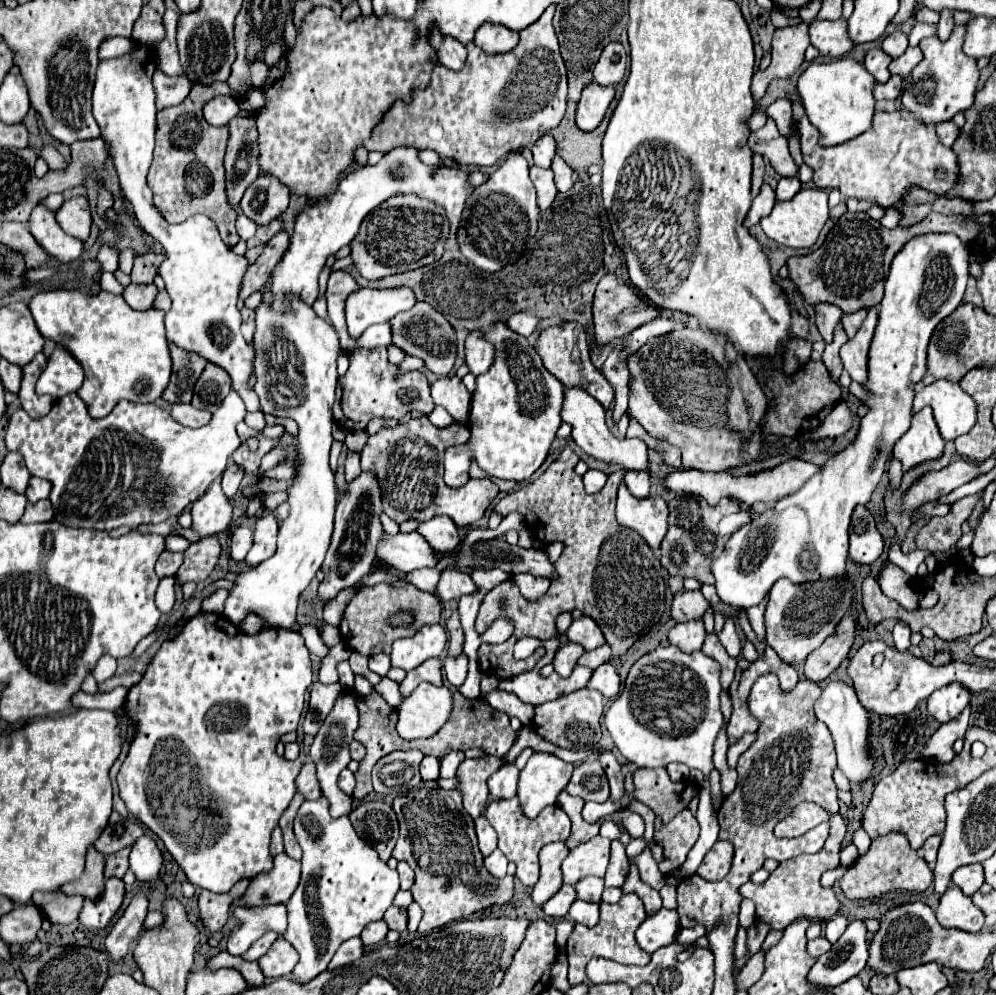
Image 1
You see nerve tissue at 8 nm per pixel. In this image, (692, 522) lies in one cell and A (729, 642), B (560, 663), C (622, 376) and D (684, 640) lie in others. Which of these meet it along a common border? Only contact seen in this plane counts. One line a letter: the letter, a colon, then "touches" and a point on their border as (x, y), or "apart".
A: apart
B: apart
C: apart
D: apart

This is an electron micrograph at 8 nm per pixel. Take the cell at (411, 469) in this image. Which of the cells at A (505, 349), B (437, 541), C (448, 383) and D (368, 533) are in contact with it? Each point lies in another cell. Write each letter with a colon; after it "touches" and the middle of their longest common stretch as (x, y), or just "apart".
A: touches (443, 459)
B: touches (442, 515)
C: touches (460, 422)
D: touches (379, 485)

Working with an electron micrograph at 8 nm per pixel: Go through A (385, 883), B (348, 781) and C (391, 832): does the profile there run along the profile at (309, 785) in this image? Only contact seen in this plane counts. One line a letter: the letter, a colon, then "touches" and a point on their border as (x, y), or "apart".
A: touches (312, 800)
B: apart
C: apart

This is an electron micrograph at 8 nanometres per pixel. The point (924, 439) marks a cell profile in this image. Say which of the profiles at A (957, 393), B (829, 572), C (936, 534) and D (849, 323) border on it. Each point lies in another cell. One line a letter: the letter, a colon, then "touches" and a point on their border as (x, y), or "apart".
A: touches (934, 420)
B: touches (903, 434)
C: apart
D: apart

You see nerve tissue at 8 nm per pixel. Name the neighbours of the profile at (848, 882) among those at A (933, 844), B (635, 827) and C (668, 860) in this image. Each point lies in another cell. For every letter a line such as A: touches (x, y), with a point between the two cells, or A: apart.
A: touches (925, 860)
B: apart
C: apart

